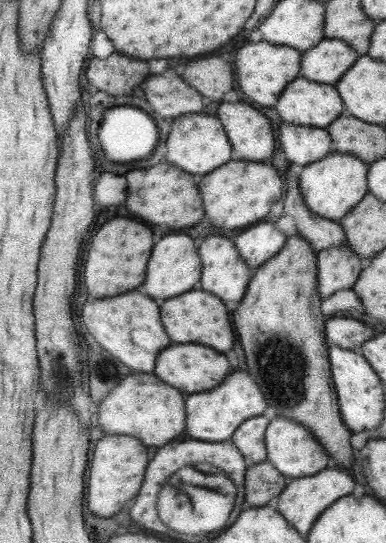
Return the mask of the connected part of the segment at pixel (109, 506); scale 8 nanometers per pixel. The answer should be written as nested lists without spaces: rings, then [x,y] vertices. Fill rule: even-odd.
[[[102,436],[92,452],[86,482],[86,508],[102,518],[116,514],[124,502],[138,494],[146,470],[146,448],[132,436]]]

